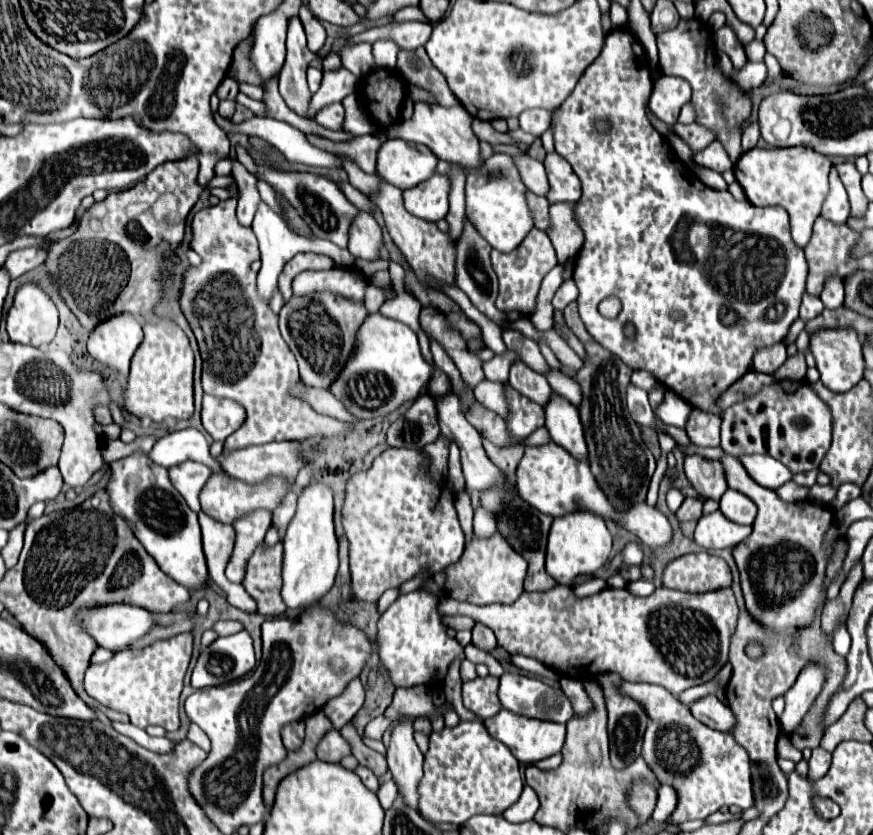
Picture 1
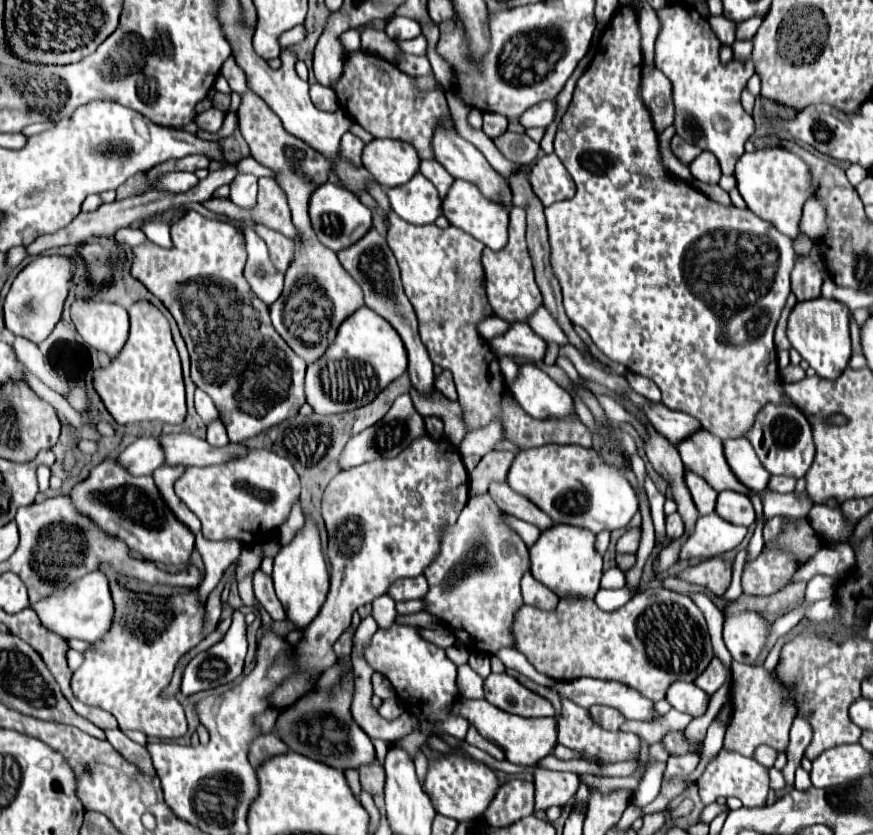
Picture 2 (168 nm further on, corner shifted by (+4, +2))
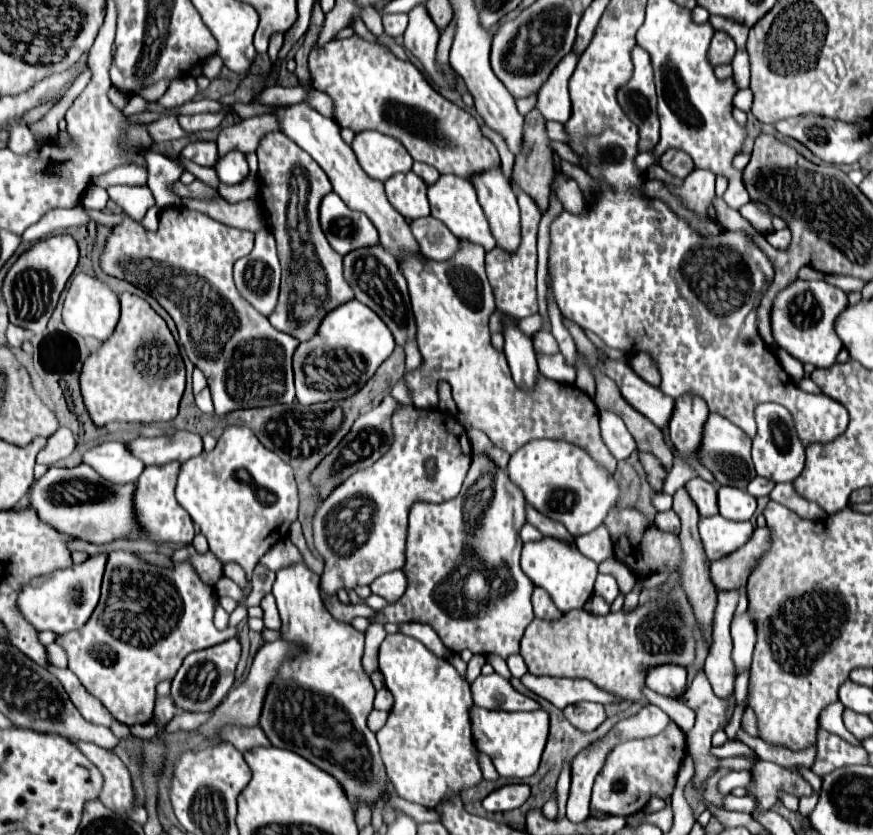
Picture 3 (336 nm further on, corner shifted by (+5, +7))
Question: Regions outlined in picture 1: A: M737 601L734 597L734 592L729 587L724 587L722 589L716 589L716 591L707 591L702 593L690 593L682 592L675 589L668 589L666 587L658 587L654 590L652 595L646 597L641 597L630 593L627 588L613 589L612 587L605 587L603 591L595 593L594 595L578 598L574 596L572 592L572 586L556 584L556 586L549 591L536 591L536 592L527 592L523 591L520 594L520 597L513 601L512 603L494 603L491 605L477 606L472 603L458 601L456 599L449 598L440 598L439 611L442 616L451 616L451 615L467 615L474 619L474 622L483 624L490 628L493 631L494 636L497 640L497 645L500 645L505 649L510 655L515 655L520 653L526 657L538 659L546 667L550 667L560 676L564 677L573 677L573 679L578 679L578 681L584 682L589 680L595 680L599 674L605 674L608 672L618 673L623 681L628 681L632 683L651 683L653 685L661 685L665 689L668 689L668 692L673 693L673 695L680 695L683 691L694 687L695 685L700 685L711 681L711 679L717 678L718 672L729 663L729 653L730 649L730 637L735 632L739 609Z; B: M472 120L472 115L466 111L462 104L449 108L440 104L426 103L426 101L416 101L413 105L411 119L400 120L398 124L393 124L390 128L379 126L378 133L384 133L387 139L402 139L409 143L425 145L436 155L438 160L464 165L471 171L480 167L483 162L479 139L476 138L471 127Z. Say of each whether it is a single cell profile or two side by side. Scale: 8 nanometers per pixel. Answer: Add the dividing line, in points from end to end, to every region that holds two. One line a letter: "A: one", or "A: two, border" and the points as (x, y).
A: one
B: one

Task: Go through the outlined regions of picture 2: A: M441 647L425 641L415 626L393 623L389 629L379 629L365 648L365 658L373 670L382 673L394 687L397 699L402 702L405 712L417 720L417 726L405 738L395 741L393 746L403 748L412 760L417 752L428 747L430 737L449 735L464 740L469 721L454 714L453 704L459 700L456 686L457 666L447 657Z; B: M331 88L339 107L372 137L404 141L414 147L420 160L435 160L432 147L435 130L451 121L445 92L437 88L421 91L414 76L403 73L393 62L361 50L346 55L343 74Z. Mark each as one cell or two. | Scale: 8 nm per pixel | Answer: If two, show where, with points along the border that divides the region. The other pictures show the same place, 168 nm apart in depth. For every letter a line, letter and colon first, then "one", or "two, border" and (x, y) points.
A: one
B: one

